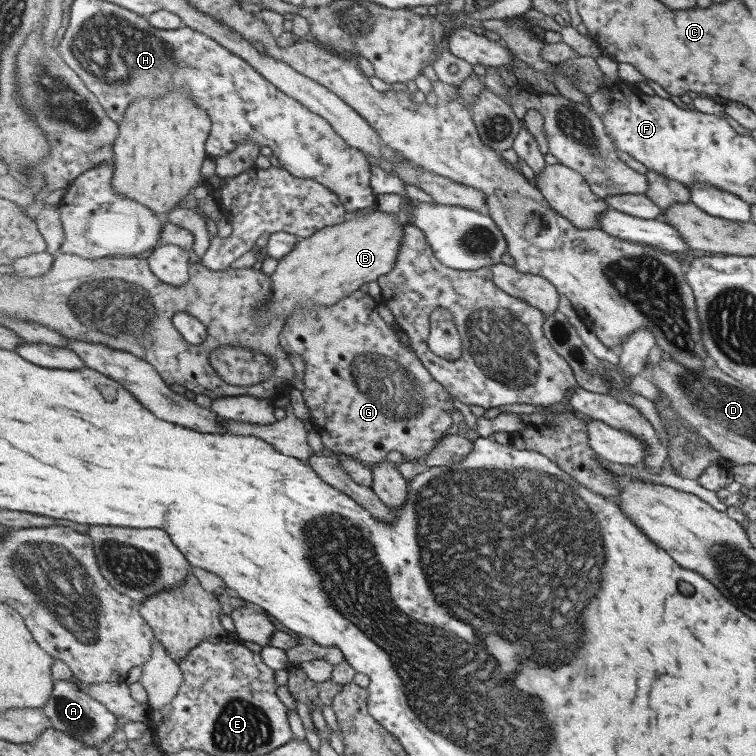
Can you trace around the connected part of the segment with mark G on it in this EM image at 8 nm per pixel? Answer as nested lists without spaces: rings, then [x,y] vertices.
[[[365,289],[354,292],[351,296],[340,300],[333,306],[306,308],[300,305],[298,310],[285,323],[280,340],[289,356],[299,353],[306,362],[306,375],[305,379],[303,379],[305,380],[306,390],[302,392],[302,396],[314,420],[315,428],[319,431],[321,444],[324,448],[339,456],[346,455],[352,459],[373,463],[374,465],[386,462],[387,454],[395,450],[401,453],[405,460],[414,463],[419,458],[426,458],[427,455],[435,450],[435,446],[439,446],[439,439],[455,430],[455,426],[453,425],[453,412],[456,411],[455,404],[452,402],[453,396],[445,389],[445,386],[435,380],[435,377],[430,373],[430,369],[423,364],[423,361],[416,355],[415,351],[409,349],[409,347],[405,347],[401,343],[401,340],[395,334],[396,328],[387,324],[379,316],[377,306],[379,306],[379,302],[371,298]]]

